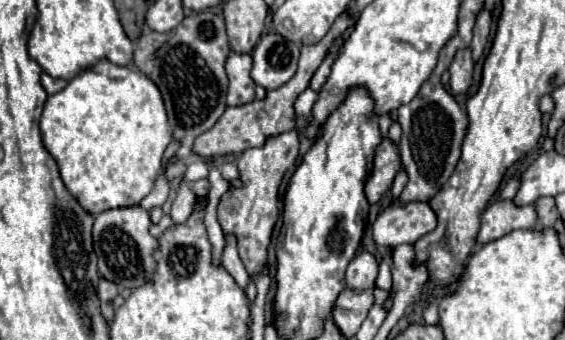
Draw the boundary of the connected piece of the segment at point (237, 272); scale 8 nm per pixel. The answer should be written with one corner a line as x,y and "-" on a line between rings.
227,236
227,240
225,240
221,264
223,264
223,268
235,278
235,282
237,282
241,288
247,286
249,274
247,274
247,270
243,268
243,262
239,260
239,254
237,254
237,248
235,248
235,236

